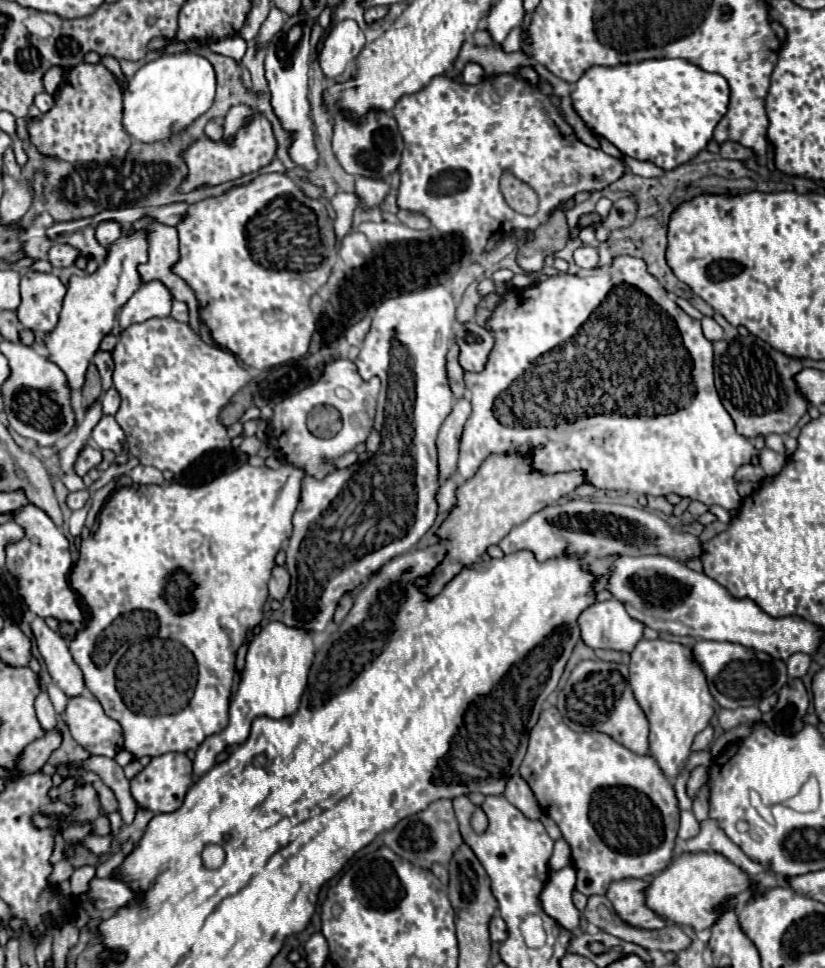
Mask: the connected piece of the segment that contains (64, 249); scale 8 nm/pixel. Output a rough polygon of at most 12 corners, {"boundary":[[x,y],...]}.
{"boundary":[[53,244],[53,268],[73,266],[81,252],[69,244]]}

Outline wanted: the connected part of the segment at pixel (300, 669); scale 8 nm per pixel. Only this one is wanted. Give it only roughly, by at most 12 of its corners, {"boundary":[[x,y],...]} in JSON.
{"boundary":[[267,624],[249,644],[229,724],[207,736],[194,778],[253,718],[297,712],[311,632]]}

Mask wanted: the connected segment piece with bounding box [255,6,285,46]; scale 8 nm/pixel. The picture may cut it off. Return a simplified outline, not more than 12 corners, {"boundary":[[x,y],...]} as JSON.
{"boundary":[[273,6],[255,38],[265,46],[283,28],[283,12]]}

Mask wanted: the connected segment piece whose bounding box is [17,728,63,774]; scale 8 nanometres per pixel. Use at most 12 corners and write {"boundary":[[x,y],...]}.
{"boundary":[[53,728],[29,744],[17,762],[23,774],[37,772],[61,746],[61,730]]}

